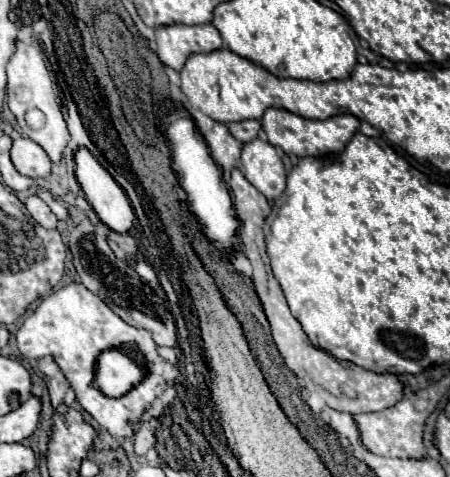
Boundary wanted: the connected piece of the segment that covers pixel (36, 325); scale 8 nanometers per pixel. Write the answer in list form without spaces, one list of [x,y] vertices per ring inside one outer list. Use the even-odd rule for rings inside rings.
[[[81,282],[67,284],[65,288],[47,296],[17,330],[17,346],[25,360],[37,360],[47,354],[55,356],[57,364],[69,378],[81,408],[87,414],[91,414],[97,420],[97,424],[103,430],[107,430],[115,440],[131,438],[147,406],[153,404],[169,388],[163,378],[165,360],[157,352],[157,344],[151,332],[123,322],[97,294],[81,286]],[[125,344],[133,344],[145,356],[147,372],[143,380],[137,386],[133,386],[127,394],[123,394],[121,398],[109,398],[95,386],[95,364],[101,352],[119,350]]]

